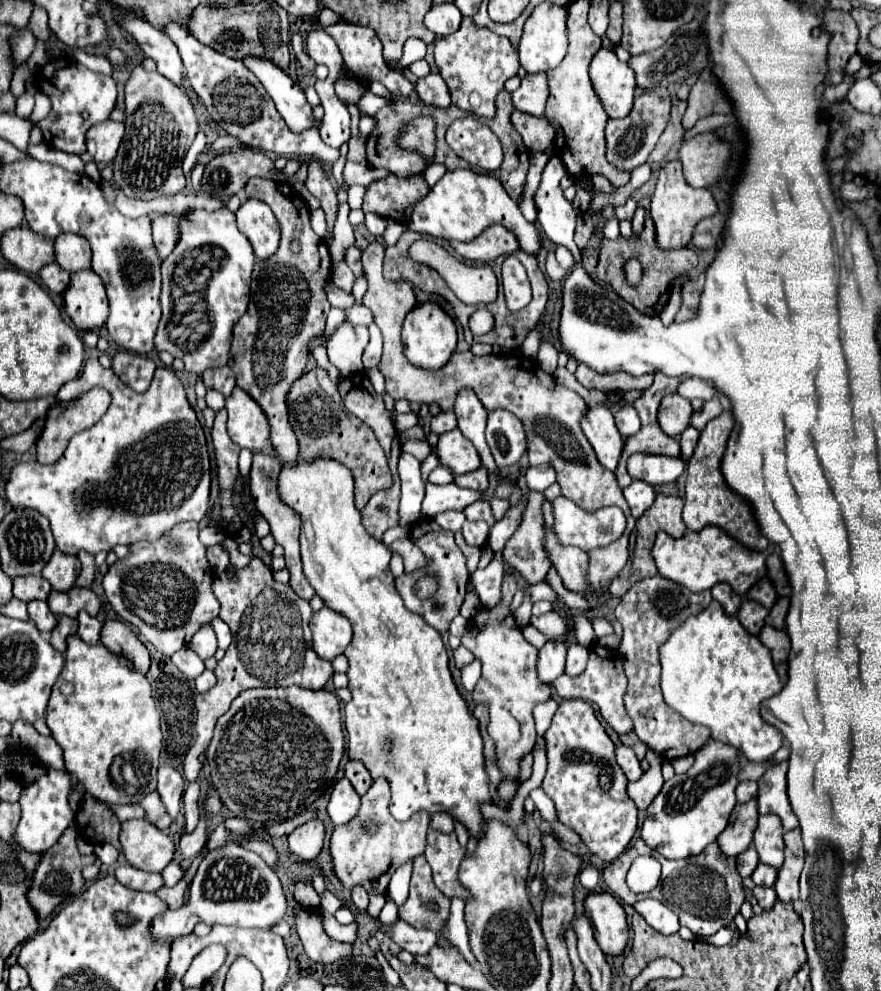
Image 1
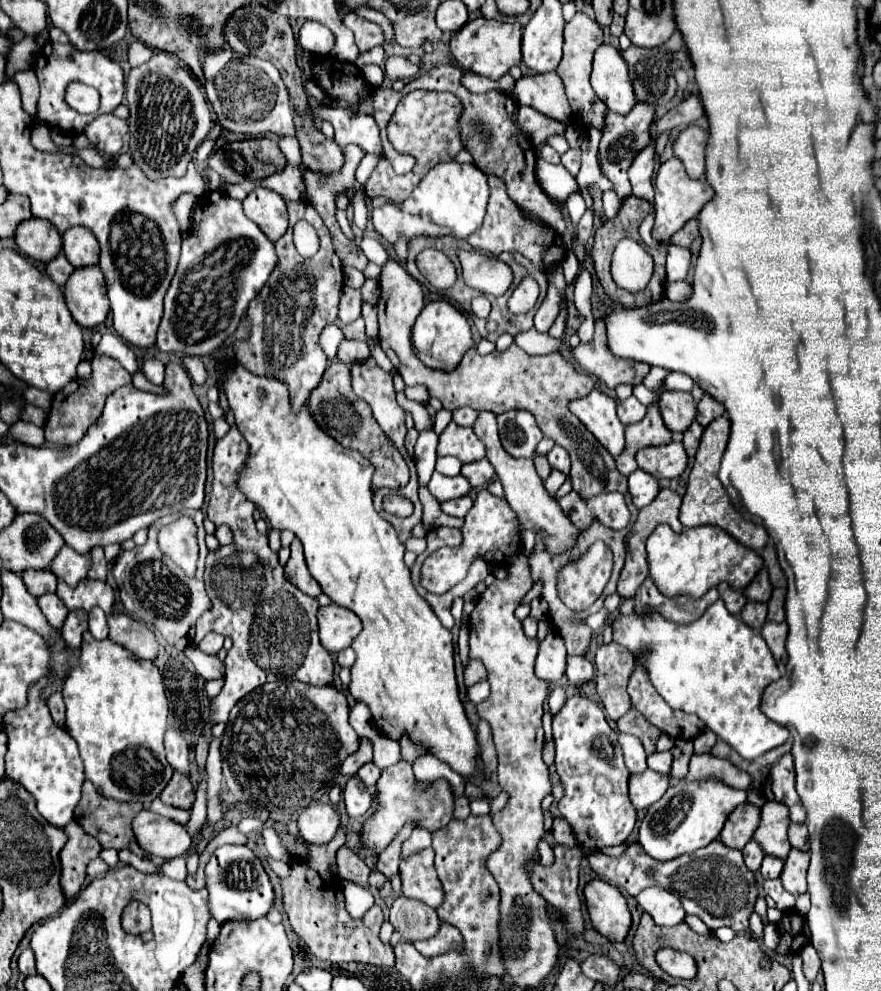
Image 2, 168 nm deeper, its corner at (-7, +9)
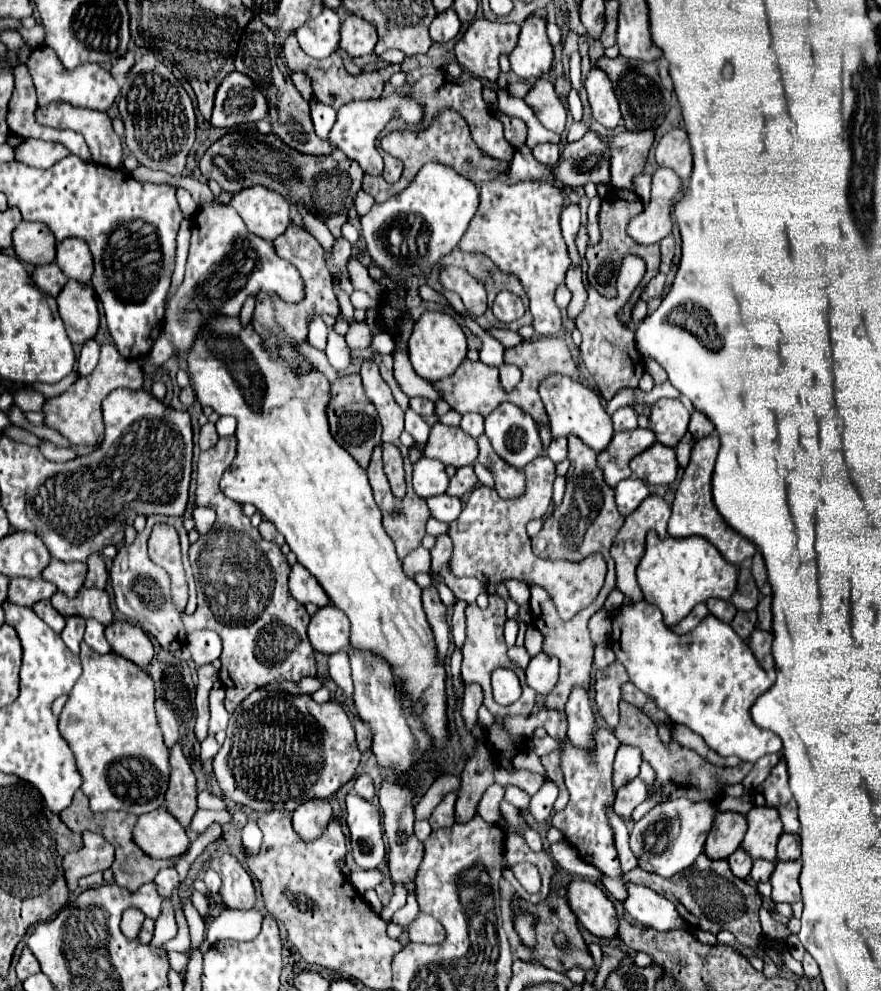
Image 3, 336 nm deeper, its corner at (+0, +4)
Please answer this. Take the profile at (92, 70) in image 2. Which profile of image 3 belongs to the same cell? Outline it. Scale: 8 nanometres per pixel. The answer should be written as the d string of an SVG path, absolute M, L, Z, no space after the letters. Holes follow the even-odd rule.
M48 45L36 47L30 53L26 65L28 65L30 75L34 79L34 85L36 85L38 105L48 105L52 101L66 101L74 107L84 107L84 109L94 109L94 111L108 111L112 107L116 95L120 93L120 87L114 81L114 77L110 75L110 71L106 71L98 63L86 63L86 65L80 65L78 69L68 71L60 63L54 49L50 49Z

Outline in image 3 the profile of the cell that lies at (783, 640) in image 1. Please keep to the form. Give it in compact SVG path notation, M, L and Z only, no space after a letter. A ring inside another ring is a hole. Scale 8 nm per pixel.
M756 629L748 639L748 647L752 649L754 657L758 659L758 663L762 665L764 671L772 671L774 669L772 641L774 641L774 635L770 631L762 631L762 629Z

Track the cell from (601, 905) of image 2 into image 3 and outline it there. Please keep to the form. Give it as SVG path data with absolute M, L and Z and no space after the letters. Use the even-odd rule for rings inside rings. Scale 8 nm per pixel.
M584 879L568 885L568 903L578 921L600 939L614 939L618 933L618 913L604 891Z

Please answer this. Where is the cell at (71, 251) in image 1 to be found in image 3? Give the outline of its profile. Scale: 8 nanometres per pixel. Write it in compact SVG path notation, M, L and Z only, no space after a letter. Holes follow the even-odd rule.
M70 237L70 239L58 243L56 263L70 279L76 279L82 283L88 283L92 277L92 271L94 271L92 253L90 253L86 241L76 239L76 237Z

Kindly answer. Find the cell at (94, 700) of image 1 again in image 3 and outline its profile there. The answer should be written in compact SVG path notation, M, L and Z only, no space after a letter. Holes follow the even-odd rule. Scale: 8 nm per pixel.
M86 643L80 645L82 675L74 685L74 693L68 695L68 701L60 713L58 725L62 737L68 741L74 751L78 771L84 779L81 790L90 799L92 811L128 811L134 815L144 815L164 805L164 793L168 787L168 751L158 729L156 711L154 711L154 681L148 673L124 659L118 653L94 653Z

